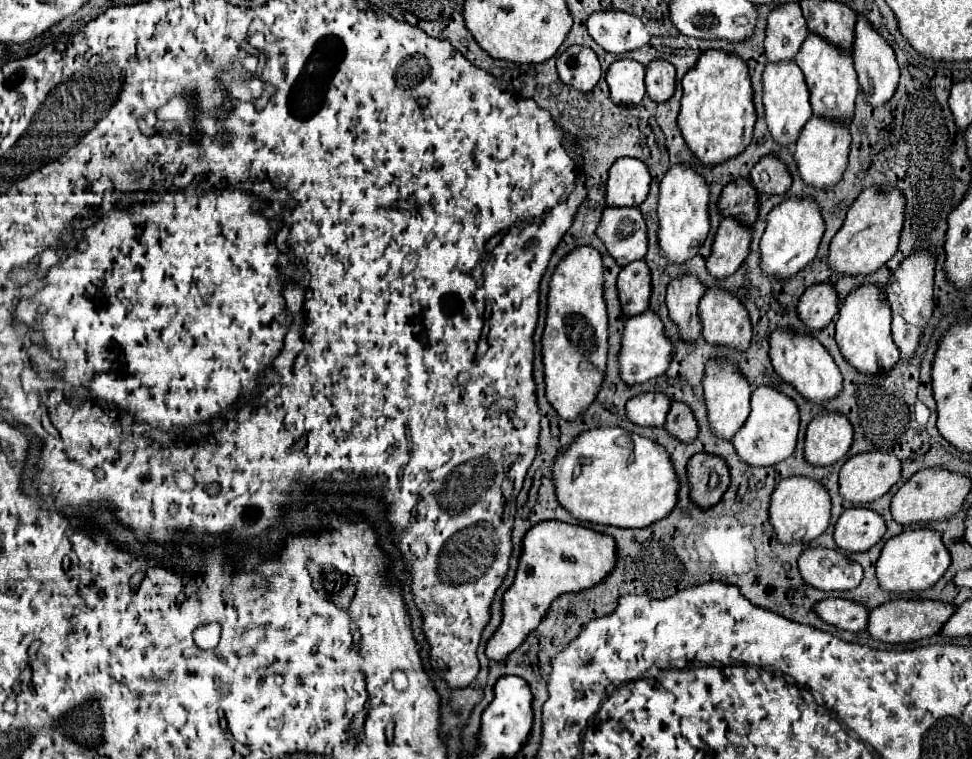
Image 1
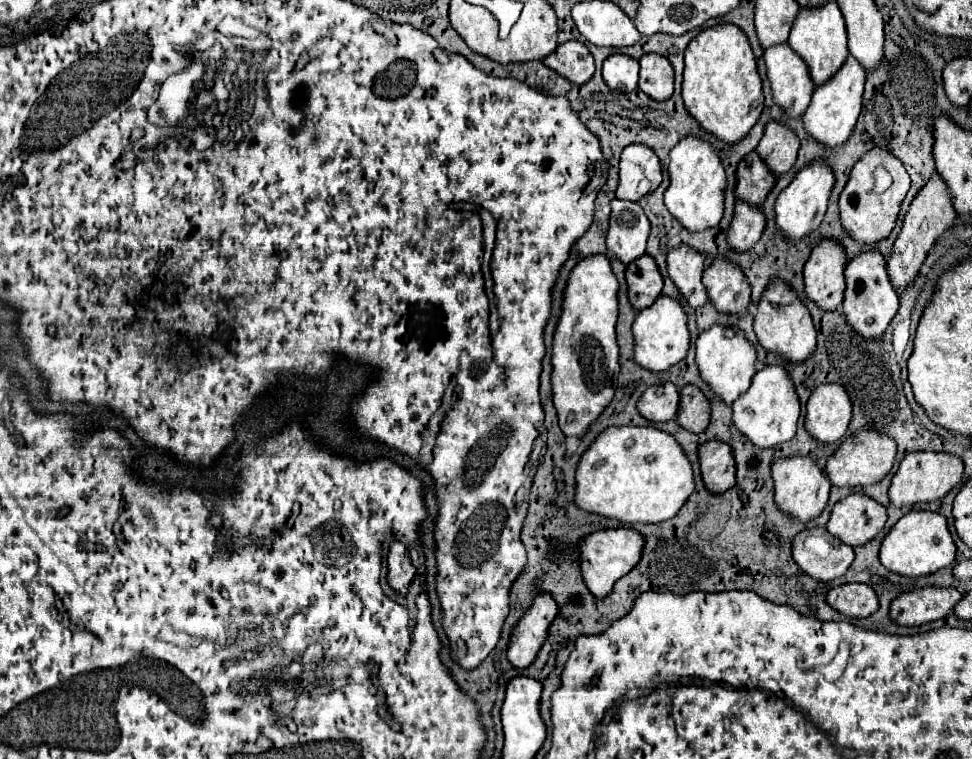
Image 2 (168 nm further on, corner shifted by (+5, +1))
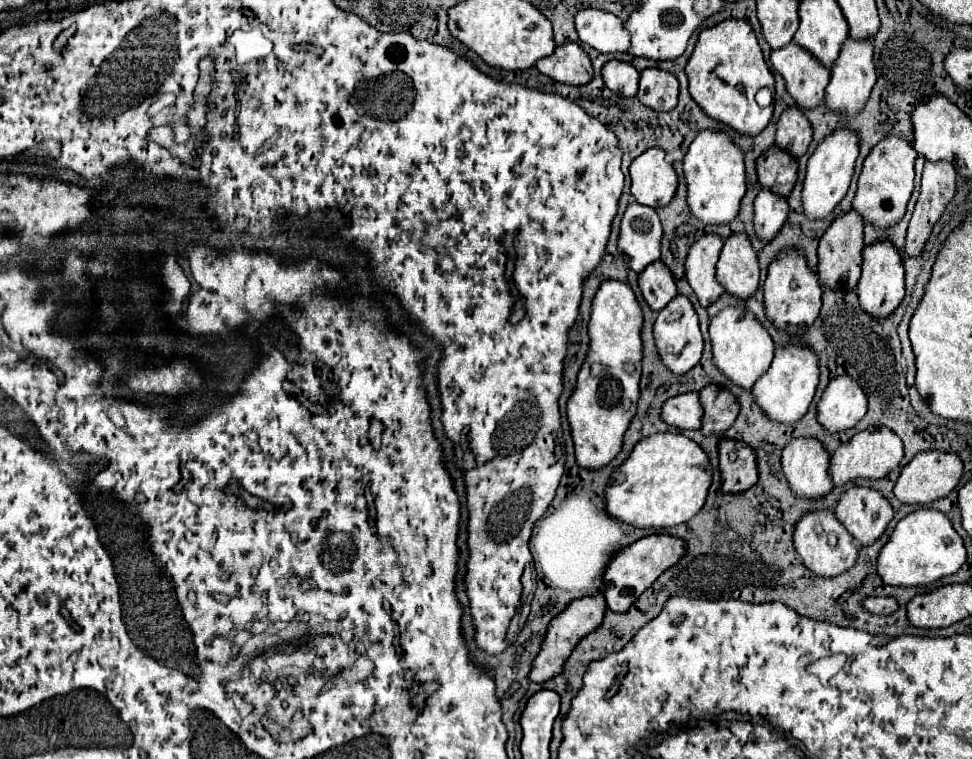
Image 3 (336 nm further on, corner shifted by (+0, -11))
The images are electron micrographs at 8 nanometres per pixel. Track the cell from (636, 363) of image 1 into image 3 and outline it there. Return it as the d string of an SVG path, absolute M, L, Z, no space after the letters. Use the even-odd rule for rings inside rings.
M682 294L674 296L670 300L670 304L658 312L658 318L654 322L654 338L656 338L656 346L658 346L662 364L668 366L674 374L686 374L690 368L694 368L698 364L702 350L704 350L704 340L702 340L700 326L698 326L698 314L696 314L692 302L688 300L688 296L682 296ZM676 310L682 312L682 318L670 320L670 314Z

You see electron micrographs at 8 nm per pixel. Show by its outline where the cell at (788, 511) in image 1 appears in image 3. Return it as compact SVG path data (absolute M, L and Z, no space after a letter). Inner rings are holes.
M802 436L782 450L782 470L798 496L820 498L834 488L830 480L830 454L820 440Z

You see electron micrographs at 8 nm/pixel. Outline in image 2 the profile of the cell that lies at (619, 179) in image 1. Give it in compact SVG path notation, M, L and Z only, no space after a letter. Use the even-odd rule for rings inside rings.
M631 144L621 152L619 160L619 186L617 186L617 198L619 200L641 200L637 188L639 182L647 178L651 182L651 192L661 184L661 164L657 154L643 146L643 144Z

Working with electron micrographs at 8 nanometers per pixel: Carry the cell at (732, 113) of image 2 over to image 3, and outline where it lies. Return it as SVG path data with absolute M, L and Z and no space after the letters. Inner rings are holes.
M728 18L712 28L702 30L688 60L686 74L692 98L710 118L724 122L748 136L756 136L768 126L772 118L772 106L758 106L754 96L764 86L774 88L774 76L768 70L756 34L746 20Z

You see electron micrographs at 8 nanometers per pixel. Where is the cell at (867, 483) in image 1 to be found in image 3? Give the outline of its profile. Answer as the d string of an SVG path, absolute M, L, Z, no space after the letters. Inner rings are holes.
M866 428L856 432L848 442L840 444L836 452L832 454L832 480L834 486L842 486L846 482L852 482L856 478L884 478L892 468L896 468L904 456L902 440L890 428ZM836 454L836 460L834 460Z

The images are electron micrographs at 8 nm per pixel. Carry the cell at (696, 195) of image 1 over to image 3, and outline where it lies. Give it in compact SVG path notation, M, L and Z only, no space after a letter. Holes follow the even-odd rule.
M702 130L690 144L684 158L688 184L688 206L704 224L728 224L736 218L740 200L746 194L744 152L722 130Z

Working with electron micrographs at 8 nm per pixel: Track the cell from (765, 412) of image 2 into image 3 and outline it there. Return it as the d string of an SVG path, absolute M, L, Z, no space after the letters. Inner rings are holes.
M790 344L790 346L778 346L774 352L774 360L768 368L768 372L762 374L762 380L752 388L756 396L756 404L772 418L782 424L794 424L800 420L818 388L820 382L820 370L818 370L818 356L810 346L804 344Z

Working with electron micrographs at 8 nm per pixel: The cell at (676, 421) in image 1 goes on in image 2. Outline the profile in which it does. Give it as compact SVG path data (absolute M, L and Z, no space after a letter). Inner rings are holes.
M697 386L681 388L681 408L677 410L677 422L693 432L701 434L709 424L709 402Z

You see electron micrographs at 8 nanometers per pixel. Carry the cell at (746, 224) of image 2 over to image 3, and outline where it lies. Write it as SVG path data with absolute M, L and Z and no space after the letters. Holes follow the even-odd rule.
M762 188L760 194L756 196L756 202L754 202L754 228L756 228L756 234L762 238L762 240L772 240L782 224L786 222L786 216L788 216L788 204L786 204L786 198L768 190L768 188Z

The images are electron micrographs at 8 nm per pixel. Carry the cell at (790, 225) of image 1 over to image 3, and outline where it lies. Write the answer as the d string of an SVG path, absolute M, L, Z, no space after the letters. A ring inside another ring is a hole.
M844 126L830 132L816 146L814 154L808 160L808 174L802 190L802 206L808 218L814 218L814 220L826 218L836 208L836 204L846 196L846 190L854 174L856 158L858 158L858 136L854 136L854 130L848 130Z

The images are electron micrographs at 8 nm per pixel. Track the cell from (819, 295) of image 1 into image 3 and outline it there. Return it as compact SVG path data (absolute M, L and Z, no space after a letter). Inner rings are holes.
M852 208L850 212L838 216L820 240L820 246L818 246L818 256L820 256L818 278L820 278L822 286L828 286L828 288L836 288L836 286L854 288L858 284L858 278L860 278L862 248L864 248L864 220Z

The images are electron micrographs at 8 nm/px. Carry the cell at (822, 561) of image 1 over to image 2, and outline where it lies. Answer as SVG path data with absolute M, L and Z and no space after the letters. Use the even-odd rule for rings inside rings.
M813 528L793 540L793 560L807 576L831 582L849 570L853 548L833 538L825 528Z

